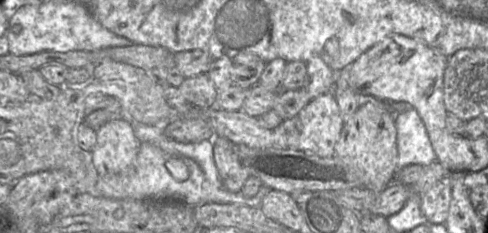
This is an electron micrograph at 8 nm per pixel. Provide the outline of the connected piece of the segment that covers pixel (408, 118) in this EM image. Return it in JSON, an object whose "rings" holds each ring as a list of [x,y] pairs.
{"rings":[[[409,108],[395,114],[394,121],[397,130],[399,168],[436,162],[425,125],[415,109]]]}

